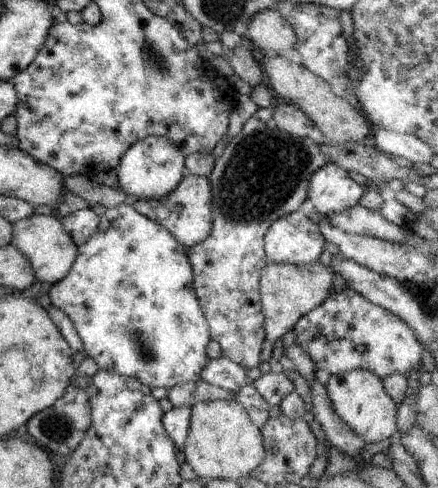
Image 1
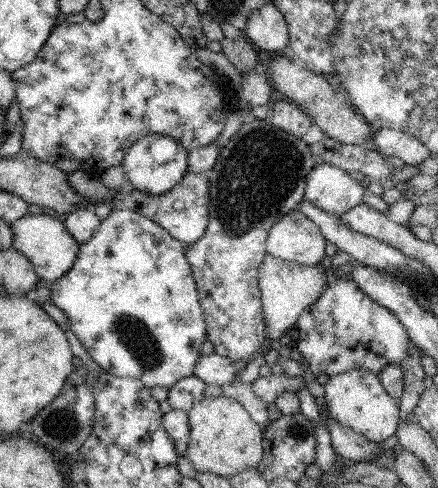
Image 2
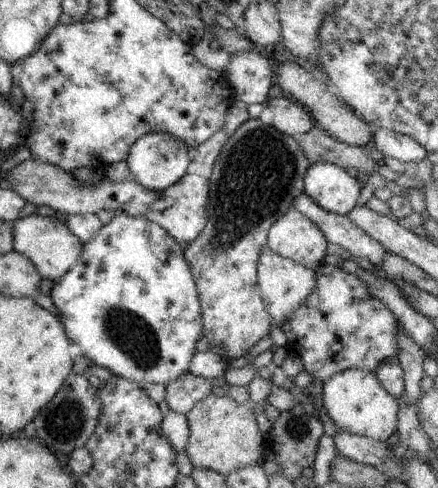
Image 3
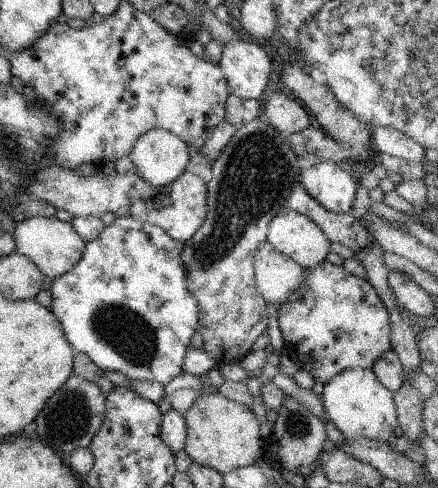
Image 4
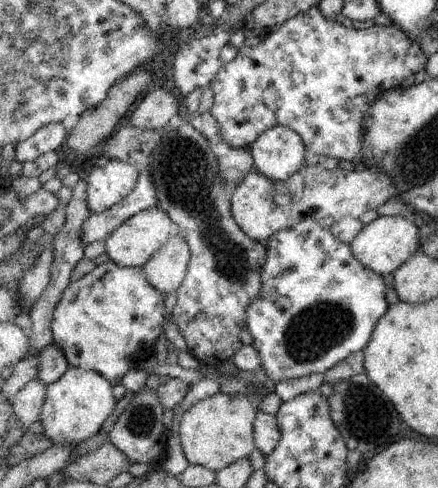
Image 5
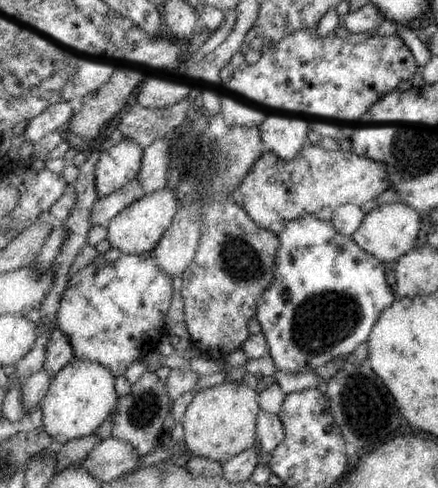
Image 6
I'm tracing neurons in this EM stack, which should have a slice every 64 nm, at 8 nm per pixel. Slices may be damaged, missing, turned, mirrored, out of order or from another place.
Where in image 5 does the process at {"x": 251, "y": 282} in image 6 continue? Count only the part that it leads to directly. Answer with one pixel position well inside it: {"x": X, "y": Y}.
{"x": 223, "y": 275}

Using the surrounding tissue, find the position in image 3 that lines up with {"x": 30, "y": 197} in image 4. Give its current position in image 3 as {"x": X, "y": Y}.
{"x": 30, "y": 197}

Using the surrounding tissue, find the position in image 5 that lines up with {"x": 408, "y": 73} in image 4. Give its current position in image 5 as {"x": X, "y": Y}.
{"x": 29, "y": 73}

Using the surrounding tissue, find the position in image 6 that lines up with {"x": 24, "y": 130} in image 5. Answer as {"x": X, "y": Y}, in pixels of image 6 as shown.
{"x": 29, "y": 113}

